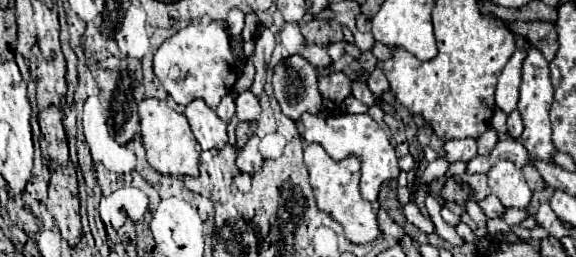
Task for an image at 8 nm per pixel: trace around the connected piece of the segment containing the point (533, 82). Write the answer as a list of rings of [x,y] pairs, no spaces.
[[[529,46],[527,56],[523,60],[523,76],[521,76],[521,96],[519,96],[517,110],[523,124],[523,134],[518,139],[532,156],[544,162],[553,162],[552,155],[557,151],[552,142],[552,126],[549,118],[549,110],[553,103],[553,84],[549,64],[539,52],[539,48]]]

